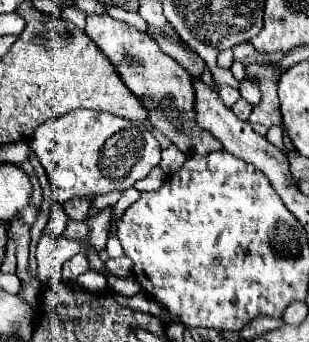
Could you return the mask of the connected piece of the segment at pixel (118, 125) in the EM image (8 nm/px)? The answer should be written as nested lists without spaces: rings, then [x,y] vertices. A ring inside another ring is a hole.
[[[72,110],[60,118],[48,120],[36,128],[36,132],[28,140],[30,150],[42,162],[53,187],[54,204],[50,206],[50,222],[46,226],[48,236],[60,236],[67,226],[68,218],[63,210],[63,204],[74,196],[96,196],[108,194],[112,190],[126,190],[134,186],[136,180],[144,178],[154,166],[160,164],[160,144],[152,134],[148,122],[132,122],[126,118],[118,118],[108,112],[98,110]]]

